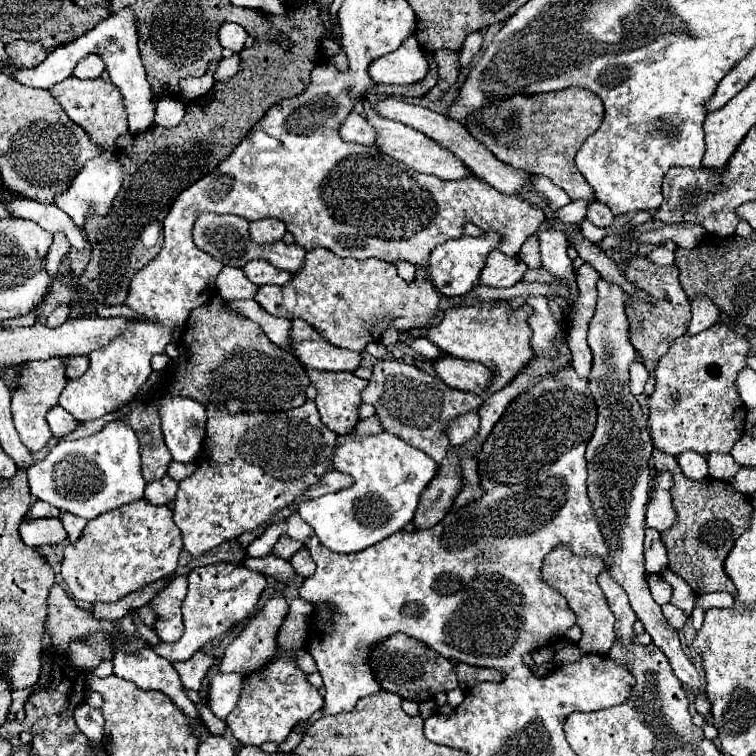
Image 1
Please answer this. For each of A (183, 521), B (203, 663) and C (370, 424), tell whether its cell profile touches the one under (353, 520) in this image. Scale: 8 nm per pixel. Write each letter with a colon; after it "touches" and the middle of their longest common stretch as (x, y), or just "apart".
A: touches (334, 453)
B: apart
C: touches (366, 435)

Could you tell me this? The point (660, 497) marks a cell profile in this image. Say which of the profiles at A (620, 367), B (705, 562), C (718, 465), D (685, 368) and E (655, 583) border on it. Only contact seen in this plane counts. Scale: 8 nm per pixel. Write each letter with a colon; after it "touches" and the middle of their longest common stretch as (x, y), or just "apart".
A: touches (648, 500)
B: touches (671, 502)
C: apart
D: apart
E: apart

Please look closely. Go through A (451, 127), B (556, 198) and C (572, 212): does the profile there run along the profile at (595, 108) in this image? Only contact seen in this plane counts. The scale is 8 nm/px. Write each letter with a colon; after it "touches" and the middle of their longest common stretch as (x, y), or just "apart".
A: touches (496, 155)
B: touches (554, 184)
C: touches (581, 199)

